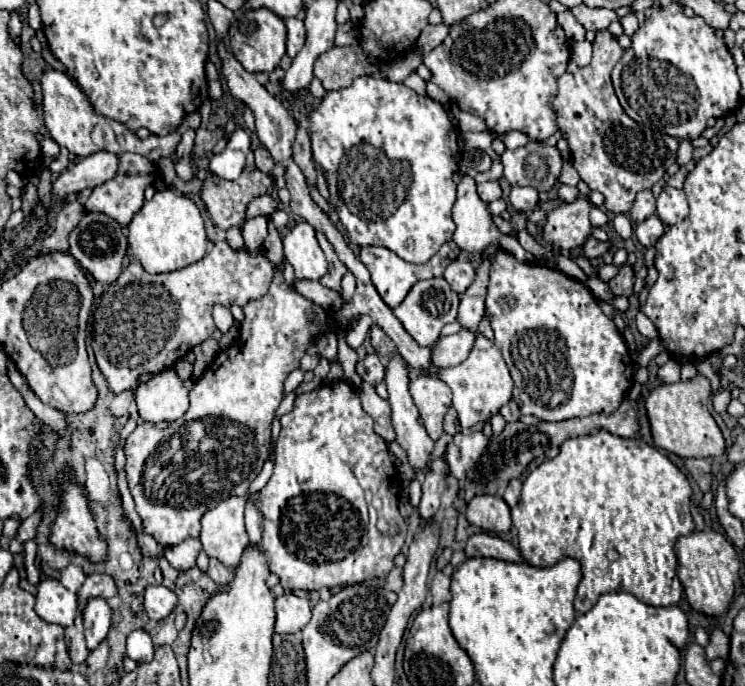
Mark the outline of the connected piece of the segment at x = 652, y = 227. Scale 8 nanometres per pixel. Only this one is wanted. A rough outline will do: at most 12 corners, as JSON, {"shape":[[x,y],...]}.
{"shape":[[658,216],[646,218],[636,226],[638,242],[654,246],[664,234]]}

